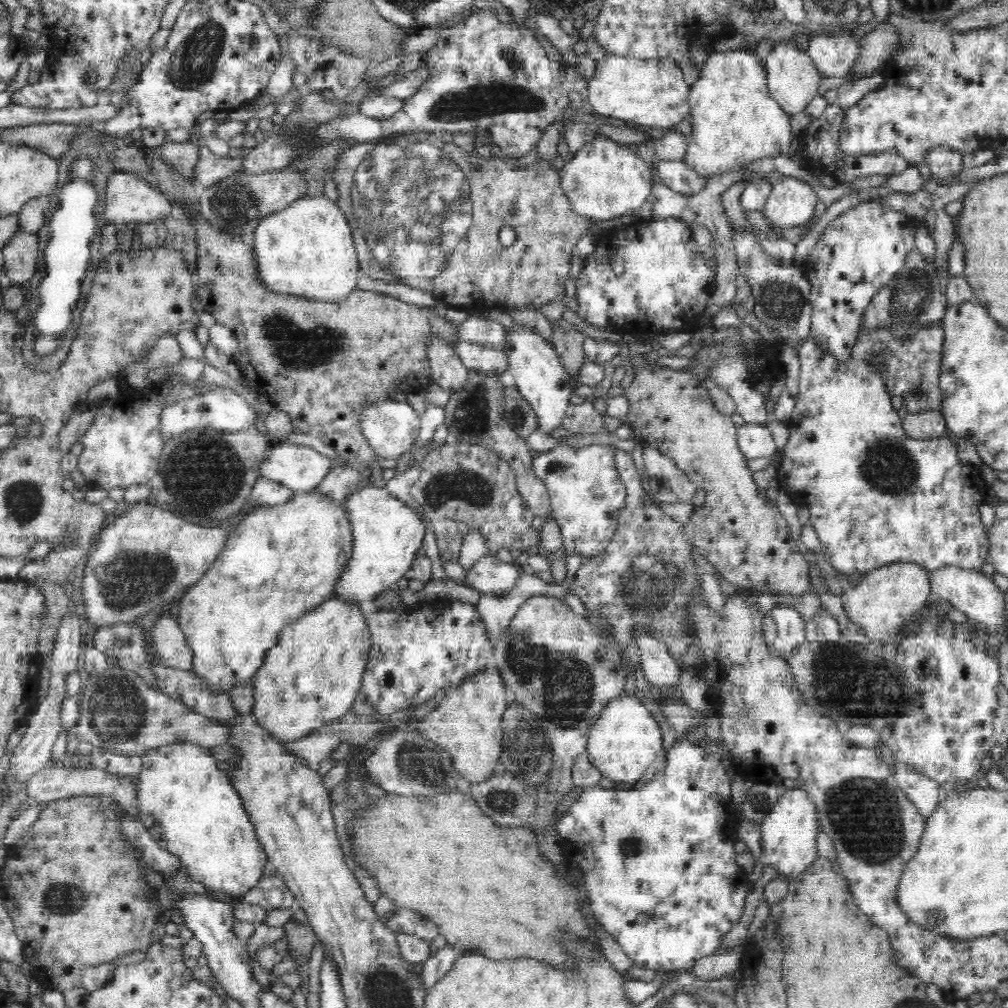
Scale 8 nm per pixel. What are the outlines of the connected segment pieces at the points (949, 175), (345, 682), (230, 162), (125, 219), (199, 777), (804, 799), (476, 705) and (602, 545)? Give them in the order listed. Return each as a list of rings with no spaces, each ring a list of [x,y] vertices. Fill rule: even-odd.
[[[938,146],[936,149],[930,150],[926,153],[916,166],[920,167],[921,164],[926,164],[930,169],[930,178],[937,178],[938,183],[950,182],[959,176],[963,170],[962,154],[956,150],[947,149]]]
[[[330,597],[281,631],[276,646],[266,653],[262,666],[252,677],[254,702],[250,714],[282,745],[296,742],[315,729],[337,721],[350,713],[358,696],[371,648],[370,626],[360,606],[356,602]]]
[[[202,144],[192,179],[198,180],[205,188],[212,187],[220,179],[239,172],[242,161],[243,157],[232,159],[224,156],[219,158]]]
[[[116,170],[112,177],[107,178],[106,187],[101,196],[101,208],[110,224],[144,224],[171,216],[171,201],[166,198],[166,195],[159,189],[152,187],[142,177],[128,173],[128,171]]]
[[[172,743],[149,750],[141,756],[142,768],[137,778],[137,804],[139,822],[147,829],[150,837],[162,846],[162,849],[170,852],[180,860],[183,870],[187,872],[191,880],[202,884],[206,889],[212,891],[212,899],[218,901],[236,900],[242,897],[257,886],[264,873],[265,864],[269,862],[261,843],[257,840],[255,828],[250,823],[249,816],[242,804],[241,795],[237,793],[229,775],[220,770],[216,764],[216,759],[212,757],[210,749],[192,743]]]
[[[800,788],[783,792],[774,807],[763,818],[761,825],[761,850],[758,863],[771,866],[787,879],[804,873],[819,858],[817,839],[821,826],[814,801]]]
[[[486,667],[462,681],[460,686],[446,691],[435,709],[419,721],[412,721],[411,728],[417,730],[422,738],[444,747],[452,757],[456,772],[464,780],[471,783],[486,781],[492,776],[503,752],[501,722],[509,695],[498,669]]]
[[[590,444],[575,448],[569,445],[556,446],[548,451],[534,453],[531,469],[548,490],[553,518],[562,533],[565,553],[591,557],[600,554],[612,540],[616,528],[616,514],[625,508],[626,486],[619,478],[615,462],[615,445]],[[600,488],[601,497],[592,495],[592,490]]]

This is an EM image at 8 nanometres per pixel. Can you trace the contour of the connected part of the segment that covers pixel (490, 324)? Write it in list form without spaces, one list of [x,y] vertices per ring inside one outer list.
[[[473,314],[459,325],[461,329],[458,329],[457,339],[460,342],[466,341],[466,343],[498,348],[506,346],[504,345],[507,337],[506,328],[500,323],[481,317],[479,314]]]

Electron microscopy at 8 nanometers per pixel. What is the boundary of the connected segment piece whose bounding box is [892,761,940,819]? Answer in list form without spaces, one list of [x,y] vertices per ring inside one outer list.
[[[900,761],[895,762],[892,777],[904,791],[908,800],[916,805],[925,819],[928,819],[940,803],[938,801],[938,792],[940,792],[938,781]]]

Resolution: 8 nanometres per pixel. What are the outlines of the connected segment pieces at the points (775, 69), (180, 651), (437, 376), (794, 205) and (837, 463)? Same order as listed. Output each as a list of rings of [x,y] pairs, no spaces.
[[[790,39],[779,41],[774,45],[773,51],[762,60],[763,67],[766,69],[767,87],[770,96],[778,101],[778,104],[785,110],[788,116],[796,114],[802,119],[803,111],[812,102],[812,98],[818,93],[822,75],[812,64],[810,55],[802,51],[791,43]]]
[[[165,609],[149,633],[152,652],[158,652],[160,662],[167,667],[190,671],[193,668],[193,652],[186,635],[172,615]]]
[[[430,342],[429,362],[432,382],[444,391],[452,394],[466,386],[470,371],[456,355],[454,347],[446,345],[446,342]]]
[[[786,176],[772,185],[763,216],[771,226],[794,228],[812,220],[818,204],[816,190],[800,179]]]
[[[808,334],[806,341],[797,350],[800,372],[800,390],[798,390],[794,413],[790,421],[786,422],[789,429],[789,439],[781,451],[780,463],[777,467],[776,479],[786,495],[797,505],[809,508],[809,521],[816,531],[818,540],[823,546],[825,558],[834,570],[844,574],[864,574],[872,569],[897,562],[916,562],[929,572],[938,570],[942,566],[958,566],[966,570],[981,572],[984,562],[988,561],[989,540],[986,538],[984,524],[980,522],[978,508],[986,503],[986,496],[990,486],[984,482],[982,468],[966,466],[959,461],[956,442],[950,442],[947,438],[934,438],[934,440],[912,440],[904,432],[904,424],[900,422],[900,416],[892,410],[892,396],[886,391],[885,378],[879,368],[874,372],[868,360],[844,360],[838,363],[837,356],[830,355],[824,347],[818,347],[816,335]]]

